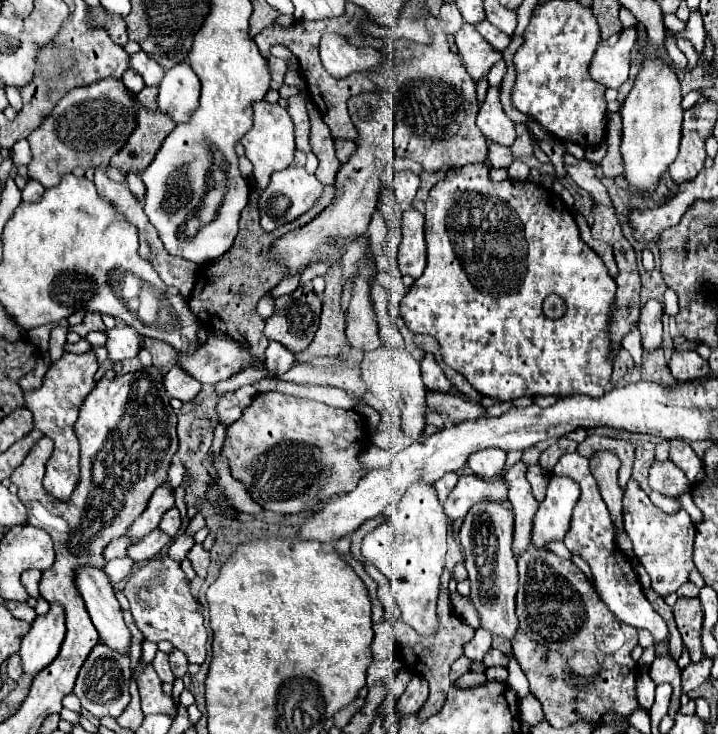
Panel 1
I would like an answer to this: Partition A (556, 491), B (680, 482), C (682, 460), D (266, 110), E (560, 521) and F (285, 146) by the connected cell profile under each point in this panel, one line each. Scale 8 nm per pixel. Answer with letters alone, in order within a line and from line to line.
A E
B
C
D F

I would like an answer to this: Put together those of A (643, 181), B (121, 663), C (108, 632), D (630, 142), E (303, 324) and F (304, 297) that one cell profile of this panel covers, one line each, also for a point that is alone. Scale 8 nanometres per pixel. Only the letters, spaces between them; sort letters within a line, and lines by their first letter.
A D
B
C
E F

